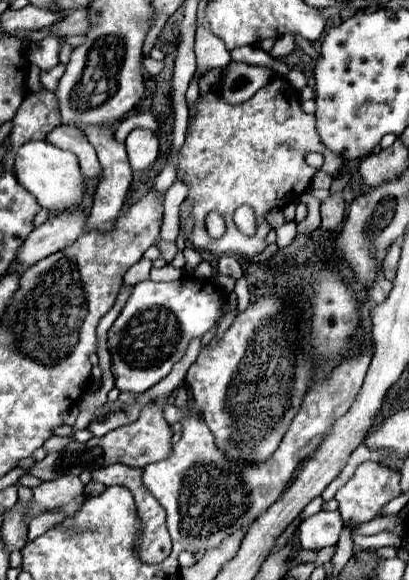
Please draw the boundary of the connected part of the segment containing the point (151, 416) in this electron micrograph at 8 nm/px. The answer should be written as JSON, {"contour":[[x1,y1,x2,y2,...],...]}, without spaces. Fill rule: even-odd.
{"contour":[[147,405,135,423,109,431,103,437,91,437,87,443,71,441,61,451,51,451,51,453,47,453,47,457,43,461,33,463,27,469,27,473,41,481,51,481,61,475,69,475,69,473,79,475,81,471,95,471,101,467,109,467,113,463,125,463,129,467,143,469,149,463,167,459,171,455,171,449,173,449,173,431,161,415,161,405]]}

